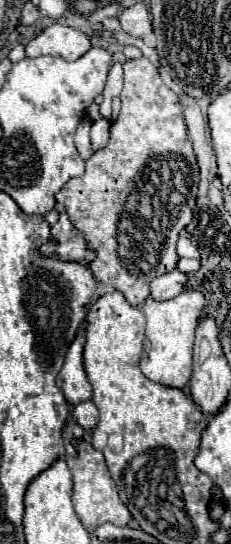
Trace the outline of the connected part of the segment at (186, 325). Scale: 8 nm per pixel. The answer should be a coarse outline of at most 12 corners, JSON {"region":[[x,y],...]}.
{"region":[[200,291],[142,305],[142,373],[182,389],[192,375]]}

